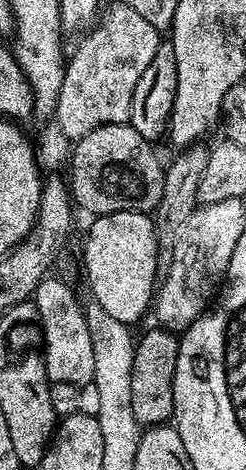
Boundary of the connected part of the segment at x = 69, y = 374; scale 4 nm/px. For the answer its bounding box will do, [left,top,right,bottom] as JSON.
[33,276,95,387]

